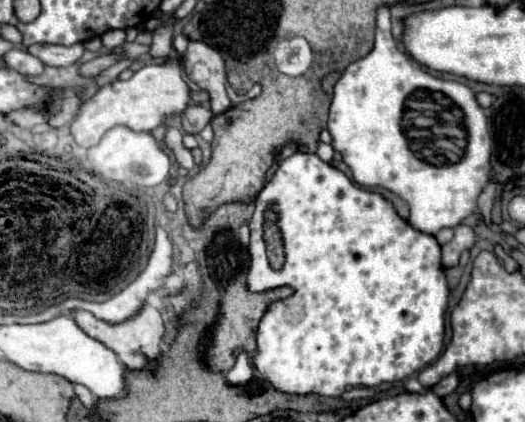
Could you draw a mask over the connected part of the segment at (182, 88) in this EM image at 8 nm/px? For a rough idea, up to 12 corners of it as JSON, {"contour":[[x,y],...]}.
{"contour":[[175,62],[149,64],[85,100],[79,146],[127,126],[149,132],[191,102]]}

